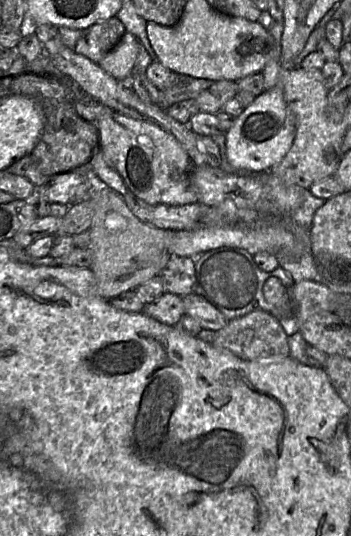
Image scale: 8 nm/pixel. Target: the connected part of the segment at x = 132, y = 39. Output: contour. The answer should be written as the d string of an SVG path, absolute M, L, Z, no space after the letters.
M126 31L115 47L99 62L99 66L116 80L123 81L133 75L141 46L137 37Z

